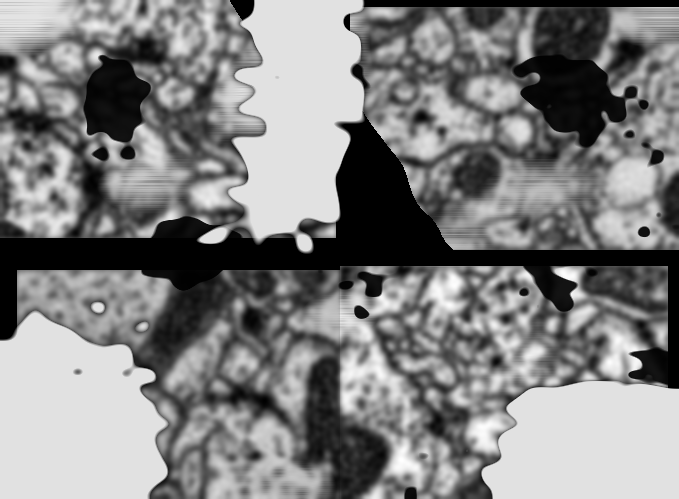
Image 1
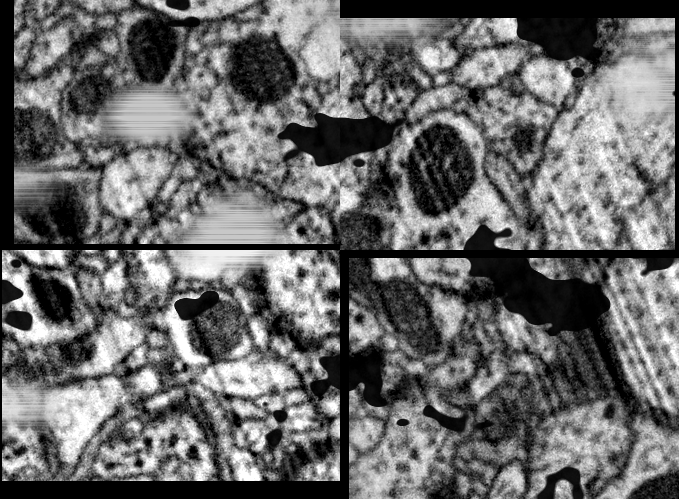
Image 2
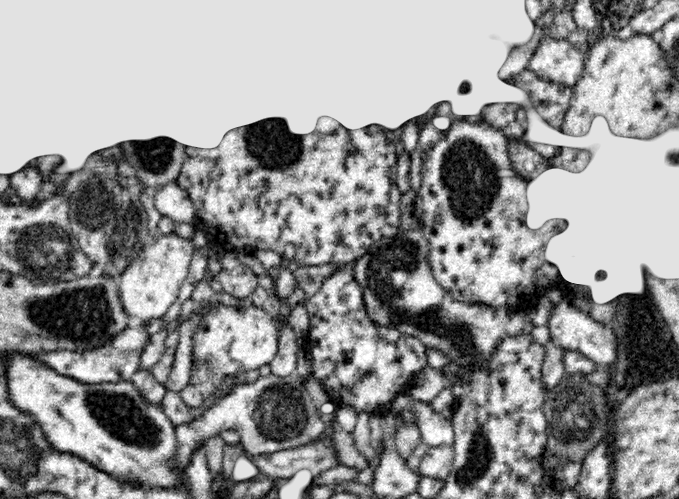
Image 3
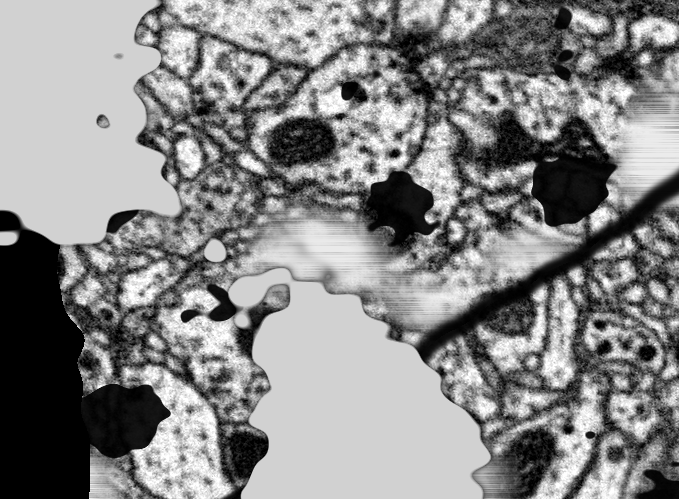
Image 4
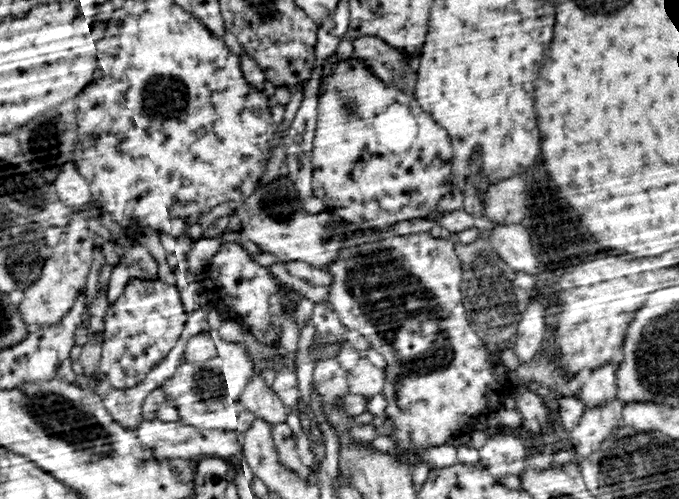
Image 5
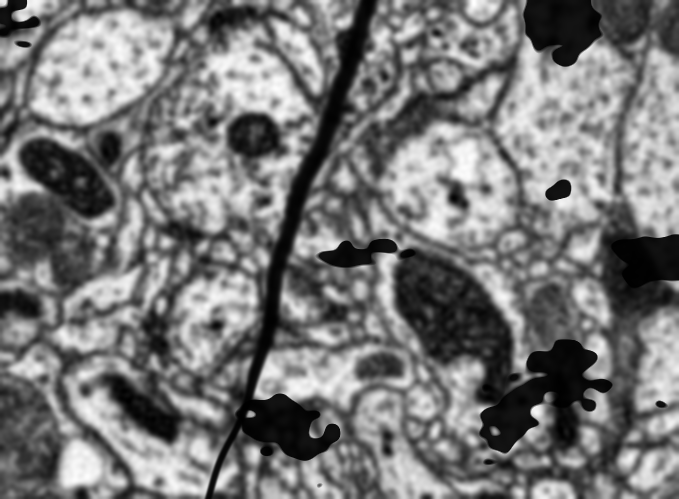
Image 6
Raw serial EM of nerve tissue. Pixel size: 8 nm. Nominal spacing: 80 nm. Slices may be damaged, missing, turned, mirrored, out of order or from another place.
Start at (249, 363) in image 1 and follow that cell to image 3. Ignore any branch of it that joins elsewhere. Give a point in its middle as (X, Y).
(572, 330)

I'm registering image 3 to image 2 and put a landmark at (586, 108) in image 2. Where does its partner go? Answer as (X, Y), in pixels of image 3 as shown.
(599, 89)

